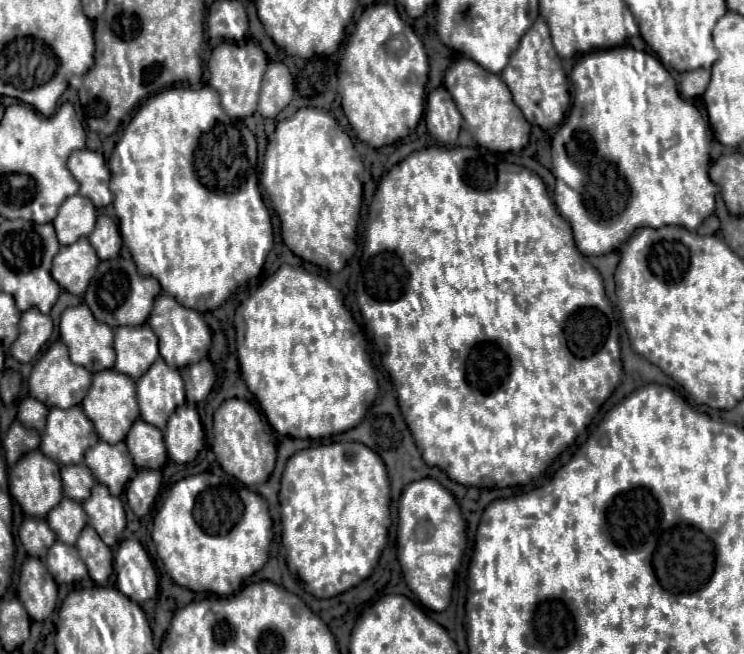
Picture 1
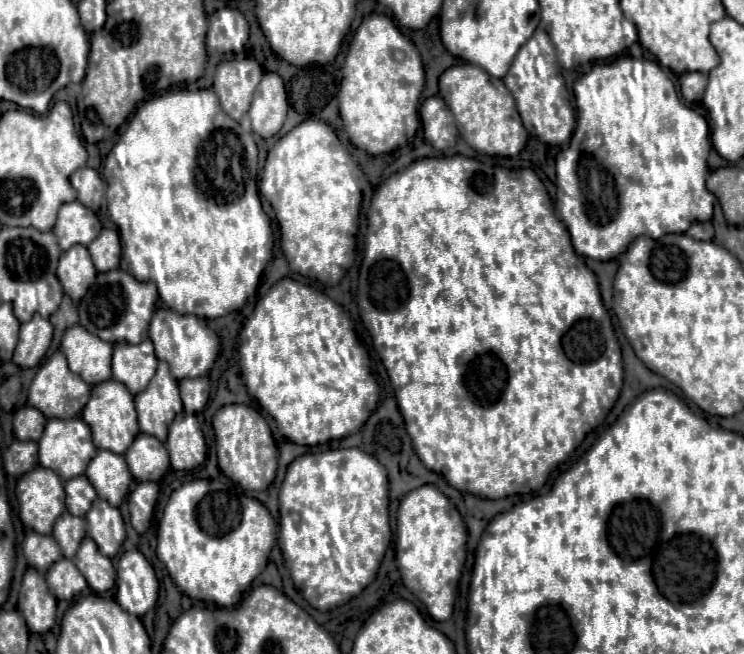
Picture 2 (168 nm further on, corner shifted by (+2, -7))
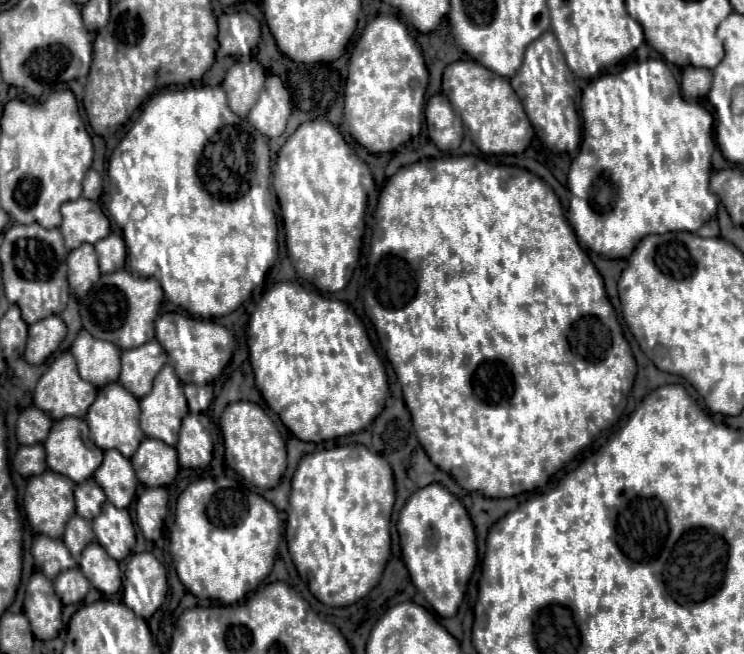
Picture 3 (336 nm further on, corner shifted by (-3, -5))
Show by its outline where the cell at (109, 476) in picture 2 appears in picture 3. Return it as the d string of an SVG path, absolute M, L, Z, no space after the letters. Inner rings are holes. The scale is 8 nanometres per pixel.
M115 449L105 451L103 465L99 465L99 469L95 471L95 481L99 481L107 495L107 501L111 501L113 505L129 507L135 497L137 477L131 461Z

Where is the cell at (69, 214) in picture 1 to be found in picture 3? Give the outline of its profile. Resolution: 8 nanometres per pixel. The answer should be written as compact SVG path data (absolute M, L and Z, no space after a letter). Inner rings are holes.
M79 197L61 205L61 233L67 249L77 249L81 243L95 243L111 233L109 219L105 217L99 203Z

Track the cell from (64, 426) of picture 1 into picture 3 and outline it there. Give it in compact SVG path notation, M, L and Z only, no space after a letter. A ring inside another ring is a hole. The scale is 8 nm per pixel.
M65 417L65 419L55 421L53 427L51 427L51 433L49 433L49 437L43 445L45 445L45 451L47 451L49 469L69 477L75 483L81 483L81 481L93 477L95 469L103 461L103 451L89 439L89 427L87 427L85 419Z

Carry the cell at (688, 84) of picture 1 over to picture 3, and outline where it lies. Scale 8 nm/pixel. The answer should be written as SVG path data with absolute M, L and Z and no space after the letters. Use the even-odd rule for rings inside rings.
M685 67L683 79L681 79L681 91L687 99L705 99L711 89L713 71L709 69L697 69L697 67Z

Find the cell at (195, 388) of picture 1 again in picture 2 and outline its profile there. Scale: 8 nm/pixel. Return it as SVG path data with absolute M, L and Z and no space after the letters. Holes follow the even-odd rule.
M206 377L202 379L182 379L180 381L180 395L184 403L184 411L190 413L200 413L204 405L208 403L210 397L210 383Z

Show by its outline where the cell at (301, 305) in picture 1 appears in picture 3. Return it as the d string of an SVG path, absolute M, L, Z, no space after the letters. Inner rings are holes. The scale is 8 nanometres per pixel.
M299 281L277 283L263 295L251 315L247 343L257 389L297 439L311 443L334 440L361 431L379 415L389 391L385 367L377 357L363 323L345 302L309 291Z

